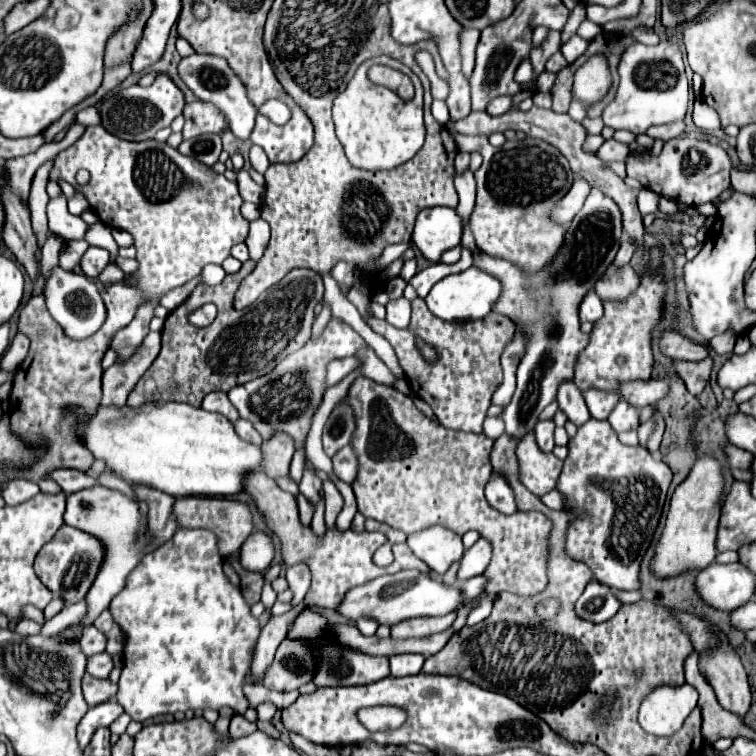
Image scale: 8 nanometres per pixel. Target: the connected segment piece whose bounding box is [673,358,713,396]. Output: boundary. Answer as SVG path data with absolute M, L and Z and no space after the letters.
M699 360L699 362L675 362L673 368L677 368L677 374L683 378L687 390L693 396L699 396L709 380L711 368L713 368L713 360Z

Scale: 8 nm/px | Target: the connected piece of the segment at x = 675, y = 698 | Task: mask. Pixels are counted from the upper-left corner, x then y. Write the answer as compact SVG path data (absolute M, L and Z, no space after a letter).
M691 684L657 686L645 696L639 708L639 724L655 736L671 736L677 732L691 710L697 706L699 692Z

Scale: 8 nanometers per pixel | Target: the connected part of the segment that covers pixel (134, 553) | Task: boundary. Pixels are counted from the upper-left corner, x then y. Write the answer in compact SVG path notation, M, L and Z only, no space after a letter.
M97 484L93 488L87 488L77 494L67 496L65 524L81 528L81 530L97 536L99 540L105 542L105 548L107 548L107 556L101 566L101 572L97 574L89 594L85 596L85 600L89 604L89 620L87 622L93 622L105 608L109 608L113 596L117 596L121 592L121 588L125 586L129 572L143 558L143 548L145 548L143 538L147 532L147 518L141 518L137 502L123 496L121 492L115 492L115 490L109 490L101 484Z

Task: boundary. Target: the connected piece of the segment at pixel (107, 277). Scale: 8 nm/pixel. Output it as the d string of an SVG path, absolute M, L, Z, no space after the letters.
M109 264L103 272L101 272L101 276L99 276L99 280L103 282L103 284L107 284L107 282L121 282L123 280L123 270L117 266L117 264Z

